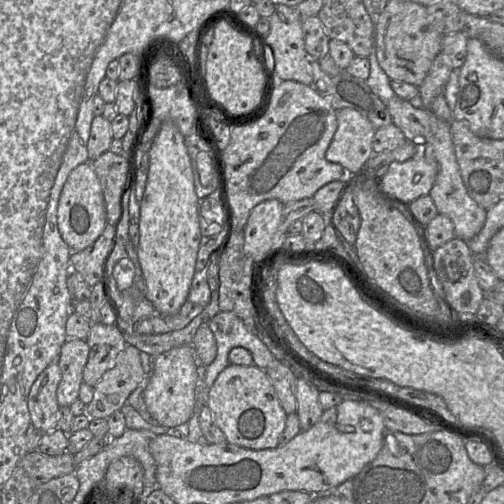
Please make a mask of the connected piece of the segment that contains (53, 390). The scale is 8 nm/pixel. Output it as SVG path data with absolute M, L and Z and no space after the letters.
M54 361L37 376L28 395L31 424L44 433L57 429L57 387L60 380L61 370Z

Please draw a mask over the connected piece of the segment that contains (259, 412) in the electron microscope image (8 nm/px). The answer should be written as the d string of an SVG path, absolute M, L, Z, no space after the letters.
M229 363L208 389L206 405L227 442L253 450L278 446L287 414L265 370L254 364L242 366Z

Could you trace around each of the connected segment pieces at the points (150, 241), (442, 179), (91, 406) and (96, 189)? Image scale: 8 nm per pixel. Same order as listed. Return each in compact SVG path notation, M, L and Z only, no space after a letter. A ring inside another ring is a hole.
M164 121L149 150L148 178L140 201L137 247L147 299L164 315L177 314L187 301L202 238L198 215L199 198L184 136L174 122Z
M438 117L434 118L428 137L425 137L424 141L416 145L418 148L420 147L422 156L437 163L437 176L429 195L438 212L452 220L457 238L464 241L472 240L482 230L486 221L487 210L469 196L464 186L455 155L450 123Z
M131 344L118 354L116 364L106 371L94 386L93 398L86 407L90 419L105 418L127 402L133 390L145 382L140 350Z
M91 162L78 165L69 174L58 203L58 228L72 251L81 251L93 244L105 229L105 200L100 181Z

